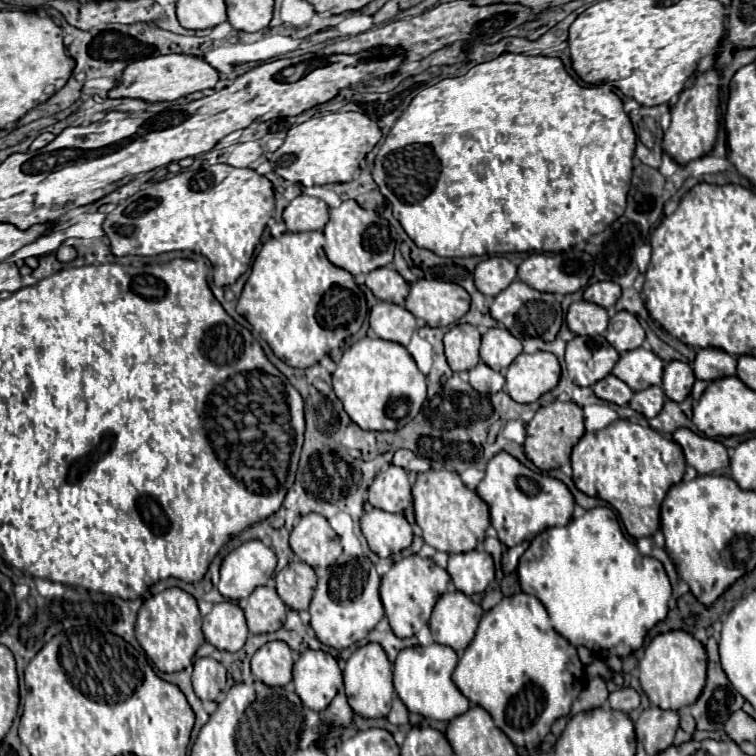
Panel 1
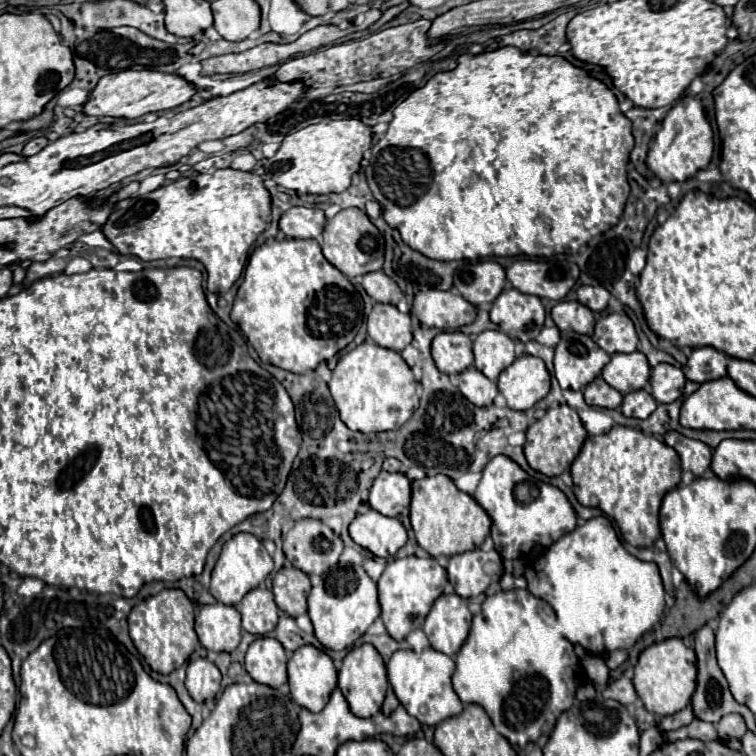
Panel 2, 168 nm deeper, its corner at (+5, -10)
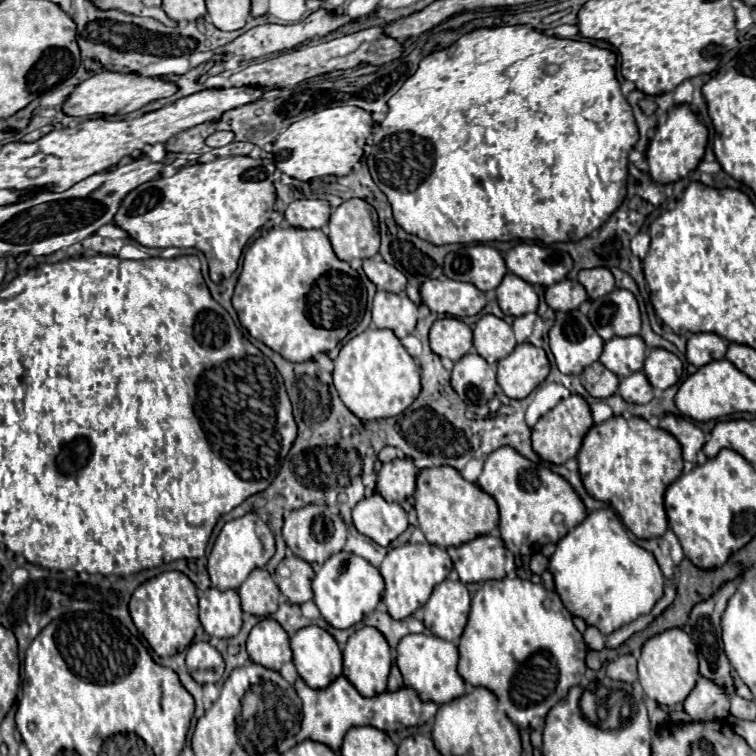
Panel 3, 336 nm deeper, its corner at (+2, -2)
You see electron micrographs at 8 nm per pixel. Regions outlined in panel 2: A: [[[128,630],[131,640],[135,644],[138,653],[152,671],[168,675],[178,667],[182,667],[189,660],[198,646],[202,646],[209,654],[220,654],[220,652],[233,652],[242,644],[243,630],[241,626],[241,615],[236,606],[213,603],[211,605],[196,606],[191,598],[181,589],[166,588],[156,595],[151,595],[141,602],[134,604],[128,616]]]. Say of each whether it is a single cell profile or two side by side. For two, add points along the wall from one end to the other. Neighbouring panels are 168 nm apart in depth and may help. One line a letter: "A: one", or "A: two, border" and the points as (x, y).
A: two, border (197, 606), (193, 627), (199, 644)

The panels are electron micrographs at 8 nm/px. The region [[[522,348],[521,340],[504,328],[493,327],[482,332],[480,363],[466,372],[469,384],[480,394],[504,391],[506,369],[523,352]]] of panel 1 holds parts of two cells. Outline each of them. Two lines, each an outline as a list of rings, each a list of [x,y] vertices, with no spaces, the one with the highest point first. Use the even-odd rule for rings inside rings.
[[[493,327],[481,334],[480,360],[494,371],[505,374],[512,361],[523,352],[521,340],[510,331]]]
[[[481,360],[478,365],[466,372],[466,375],[469,384],[480,394],[494,395],[498,391],[504,391],[505,374],[494,371]]]

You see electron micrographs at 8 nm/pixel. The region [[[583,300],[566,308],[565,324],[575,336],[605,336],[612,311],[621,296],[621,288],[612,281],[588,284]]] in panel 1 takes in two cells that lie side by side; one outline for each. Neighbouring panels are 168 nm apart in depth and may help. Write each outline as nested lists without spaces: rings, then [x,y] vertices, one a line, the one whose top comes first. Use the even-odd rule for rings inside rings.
[[[601,281],[592,285],[588,284],[583,289],[583,300],[600,305],[603,309],[612,311],[621,296],[621,288],[612,281]]]
[[[586,300],[573,302],[566,308],[565,324],[575,336],[605,336],[610,311]]]

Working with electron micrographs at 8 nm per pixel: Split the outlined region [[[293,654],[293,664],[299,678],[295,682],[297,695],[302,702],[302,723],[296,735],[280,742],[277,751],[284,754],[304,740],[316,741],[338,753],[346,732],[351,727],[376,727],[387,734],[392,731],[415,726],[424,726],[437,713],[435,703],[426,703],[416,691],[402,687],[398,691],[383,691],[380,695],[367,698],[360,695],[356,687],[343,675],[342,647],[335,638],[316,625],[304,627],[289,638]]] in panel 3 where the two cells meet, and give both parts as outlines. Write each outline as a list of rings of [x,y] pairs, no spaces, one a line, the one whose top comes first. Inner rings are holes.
[[[316,625],[304,627],[289,638],[293,664],[299,678],[312,689],[325,689],[343,675],[342,647]]]
[[[344,675],[333,680],[325,689],[312,689],[304,684],[302,678],[298,678],[295,688],[302,702],[302,723],[296,735],[279,743],[277,751],[281,754],[304,740],[322,743],[338,753],[344,736],[351,727],[376,727],[388,734],[392,731],[424,726],[429,720],[434,719],[437,713],[435,703],[424,702],[416,691],[409,687],[404,686],[395,692],[383,691],[380,695],[367,698],[367,696],[360,695],[360,692]]]

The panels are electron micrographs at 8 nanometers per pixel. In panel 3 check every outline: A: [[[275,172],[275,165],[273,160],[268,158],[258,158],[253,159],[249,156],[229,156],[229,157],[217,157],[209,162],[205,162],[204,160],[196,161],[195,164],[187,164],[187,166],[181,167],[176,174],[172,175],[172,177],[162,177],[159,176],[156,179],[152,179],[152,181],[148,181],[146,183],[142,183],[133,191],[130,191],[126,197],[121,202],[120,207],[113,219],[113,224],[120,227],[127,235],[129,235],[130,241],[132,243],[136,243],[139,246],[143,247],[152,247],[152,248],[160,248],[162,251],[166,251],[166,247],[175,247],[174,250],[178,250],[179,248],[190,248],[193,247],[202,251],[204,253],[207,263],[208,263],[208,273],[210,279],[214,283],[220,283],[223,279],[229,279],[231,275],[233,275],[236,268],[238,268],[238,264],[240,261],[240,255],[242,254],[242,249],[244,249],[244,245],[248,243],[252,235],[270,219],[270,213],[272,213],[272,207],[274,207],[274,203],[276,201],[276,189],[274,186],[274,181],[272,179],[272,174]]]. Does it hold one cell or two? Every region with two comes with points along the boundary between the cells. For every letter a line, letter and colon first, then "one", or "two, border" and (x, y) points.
A: one

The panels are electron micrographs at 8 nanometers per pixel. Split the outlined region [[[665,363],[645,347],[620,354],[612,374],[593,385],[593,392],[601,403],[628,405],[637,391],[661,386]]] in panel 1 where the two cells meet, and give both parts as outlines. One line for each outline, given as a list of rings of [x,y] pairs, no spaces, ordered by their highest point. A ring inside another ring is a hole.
[[[645,347],[620,354],[612,374],[616,375],[634,391],[643,391],[651,386],[661,386],[665,363],[662,359]]]
[[[610,374],[608,377],[598,381],[598,383],[595,383],[593,392],[596,397],[599,397],[601,403],[619,406],[628,405],[630,398],[634,396],[634,391],[614,374]]]

